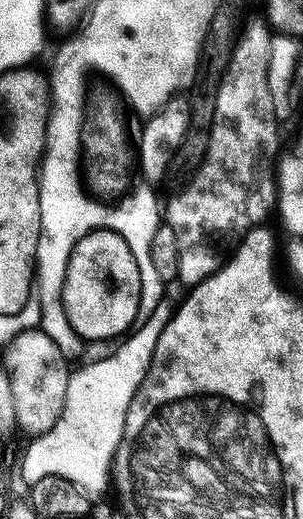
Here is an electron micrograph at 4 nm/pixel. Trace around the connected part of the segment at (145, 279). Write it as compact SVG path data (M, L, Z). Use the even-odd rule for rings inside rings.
M45 190L39 191L39 203L41 204L41 228L38 232L37 252L35 253L36 275L33 279L35 287L39 290L39 301L41 303L41 318L39 328L55 344L63 358L74 360L83 352L84 339L74 331L63 304L63 288L66 276L66 266L70 254L76 242L95 229L114 230L126 240L132 250L140 272L140 302L137 314L132 324L132 329L137 330L145 325L151 318L157 304L165 298L166 285L160 280L156 265L152 263L151 242L157 228L155 223L160 221L161 210L157 208L159 200L157 196L137 196L143 200L117 200L117 204L97 206L81 196L73 196L73 200L63 204L63 214L53 212L53 196L49 196Z

